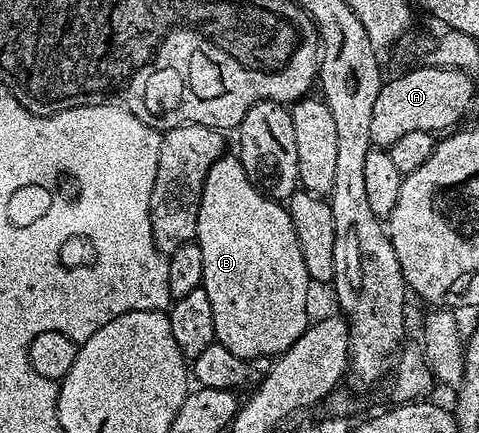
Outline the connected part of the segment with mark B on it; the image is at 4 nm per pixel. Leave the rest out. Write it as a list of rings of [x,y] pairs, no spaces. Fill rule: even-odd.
[[[222,155],[207,171],[207,179],[203,183],[203,195],[199,203],[199,223],[197,224],[197,236],[195,238],[199,251],[203,251],[203,279],[201,284],[207,291],[207,299],[211,299],[211,315],[215,315],[215,341],[216,344],[227,347],[231,355],[239,355],[246,359],[253,357],[276,358],[285,353],[303,335],[303,331],[309,328],[309,288],[311,282],[307,275],[307,266],[303,263],[303,251],[299,251],[299,239],[295,239],[295,227],[288,208],[280,201],[273,201],[264,197],[262,193],[247,179],[247,171],[243,171],[240,156]]]

